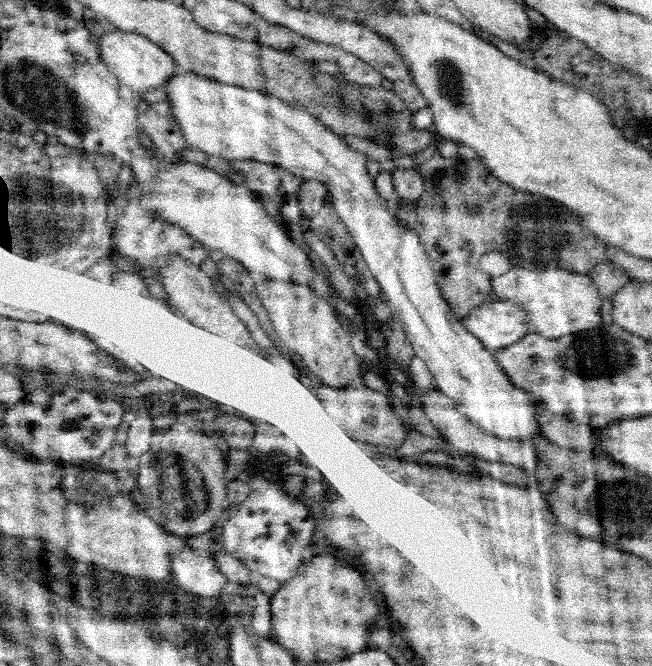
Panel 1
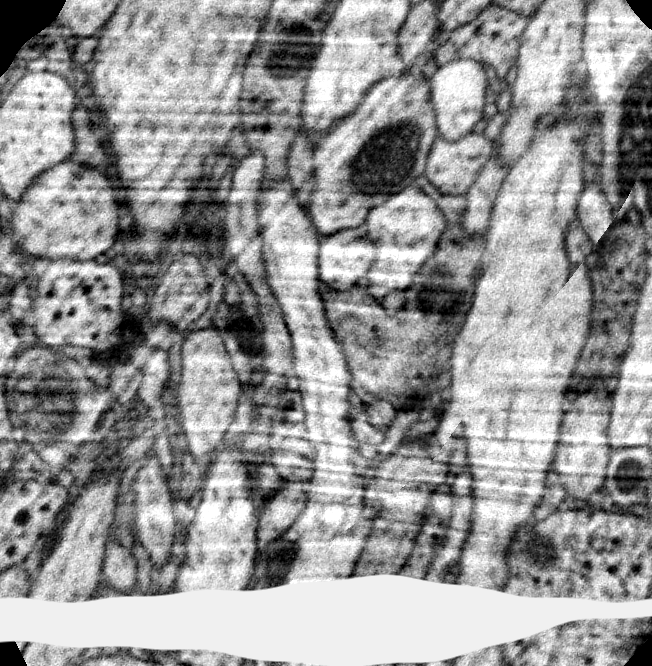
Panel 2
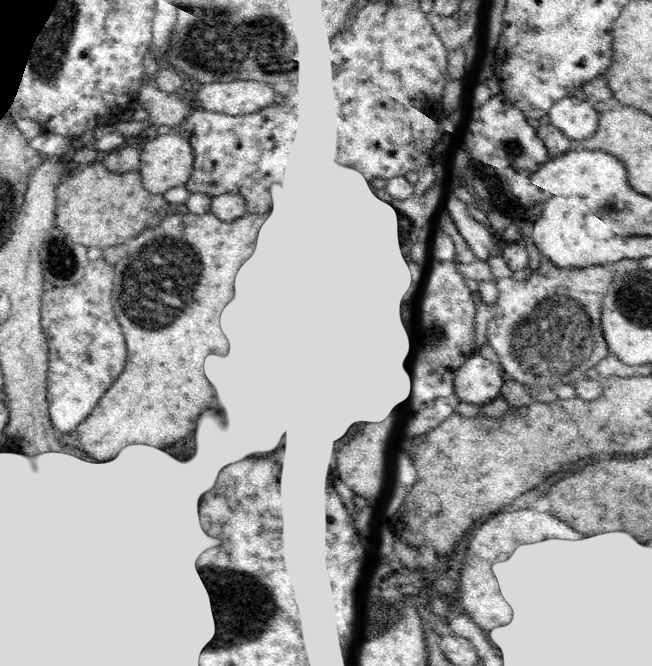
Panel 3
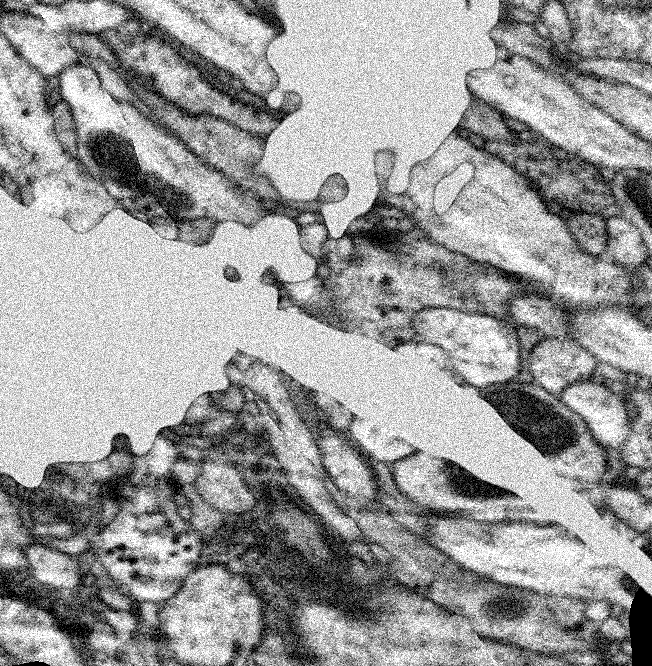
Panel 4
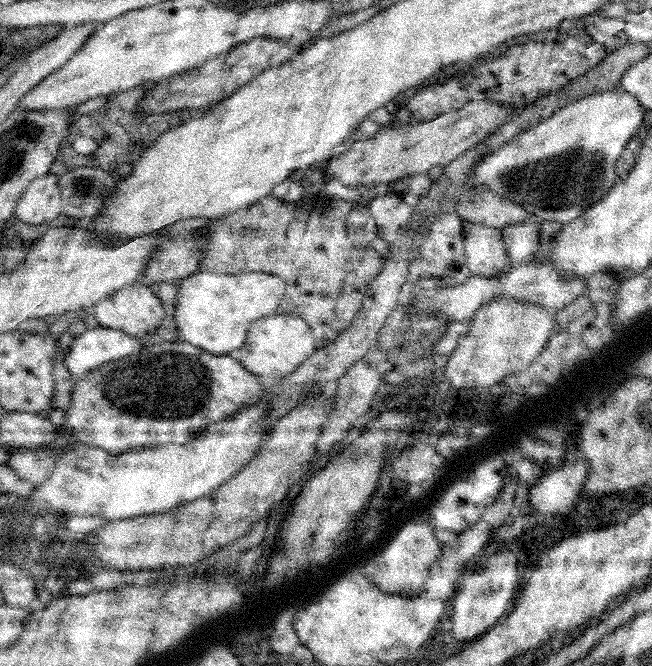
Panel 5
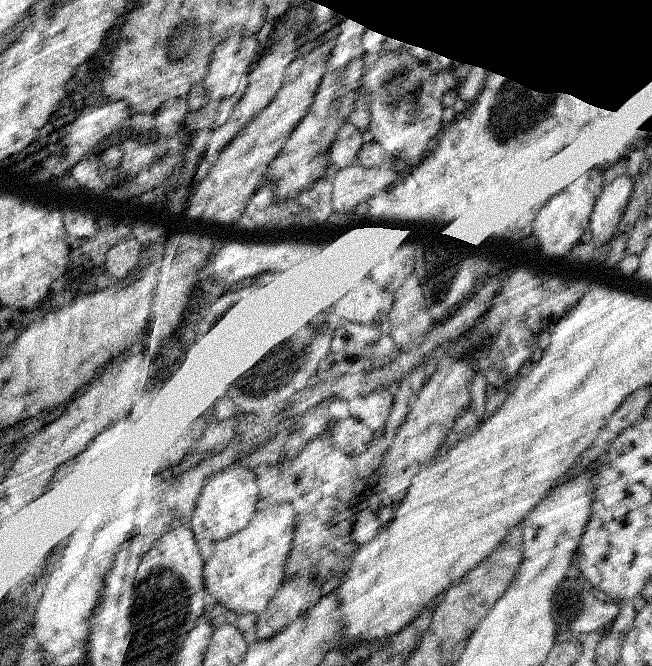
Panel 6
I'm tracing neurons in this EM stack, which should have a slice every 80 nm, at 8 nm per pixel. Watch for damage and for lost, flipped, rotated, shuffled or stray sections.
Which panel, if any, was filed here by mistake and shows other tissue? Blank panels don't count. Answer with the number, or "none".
3

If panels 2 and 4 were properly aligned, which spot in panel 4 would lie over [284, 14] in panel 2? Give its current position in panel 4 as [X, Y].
[529, 636]

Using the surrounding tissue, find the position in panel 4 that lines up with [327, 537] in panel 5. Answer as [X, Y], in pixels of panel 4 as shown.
[307, 574]

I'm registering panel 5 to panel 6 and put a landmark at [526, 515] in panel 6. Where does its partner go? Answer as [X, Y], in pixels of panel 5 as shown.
[306, 49]

